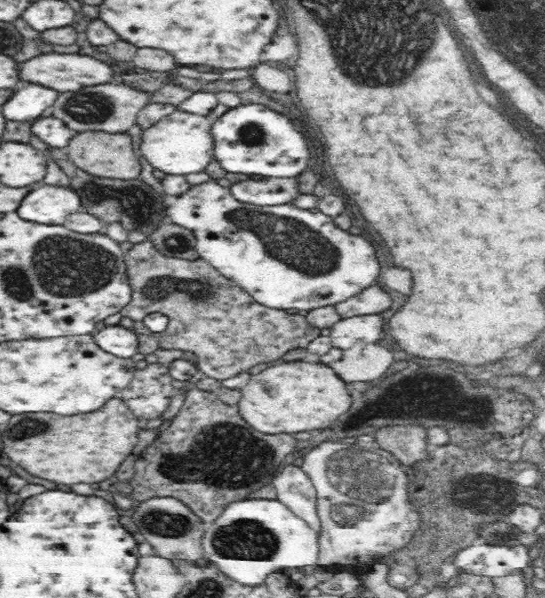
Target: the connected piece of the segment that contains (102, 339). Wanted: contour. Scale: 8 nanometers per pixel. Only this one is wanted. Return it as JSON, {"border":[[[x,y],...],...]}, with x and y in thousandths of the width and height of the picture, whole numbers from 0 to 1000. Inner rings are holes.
{"border":[[[218,542],[191,547],[169,564],[183,582],[213,597],[239,599],[251,590],[253,567],[250,555],[222,547]]]}

